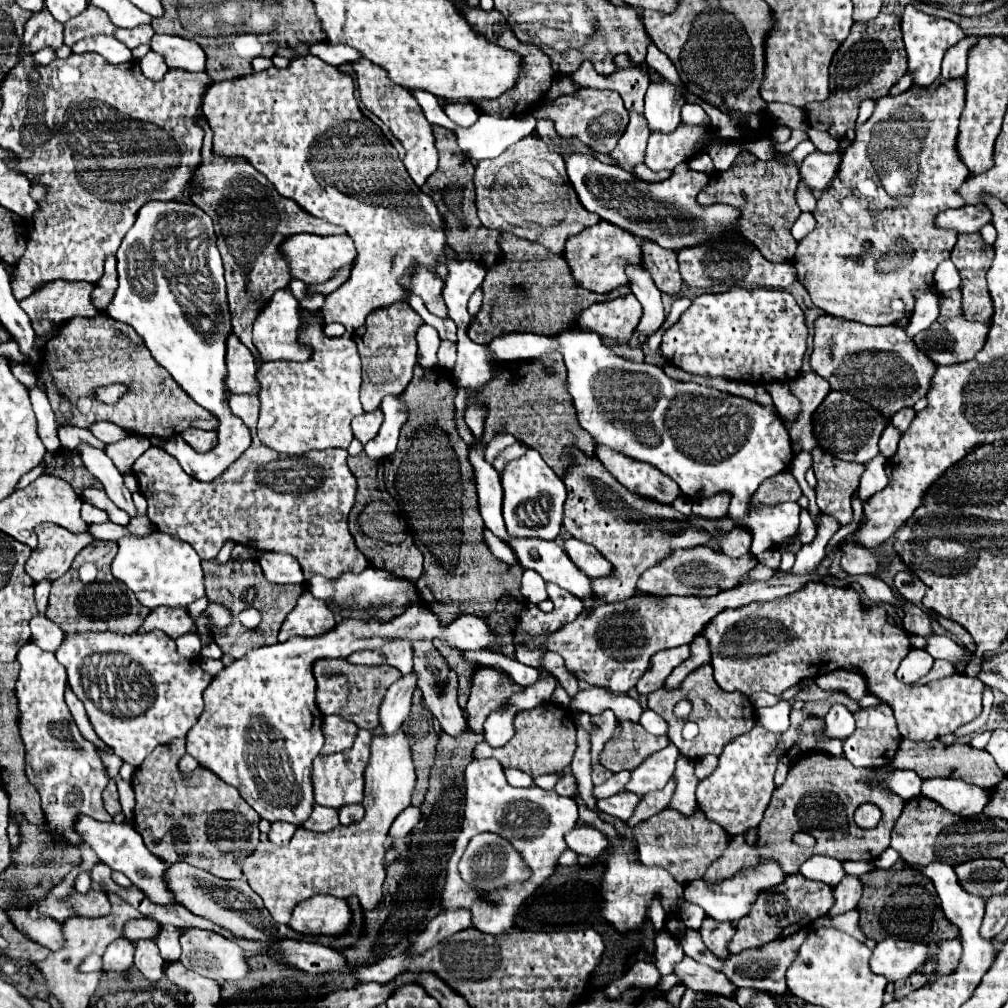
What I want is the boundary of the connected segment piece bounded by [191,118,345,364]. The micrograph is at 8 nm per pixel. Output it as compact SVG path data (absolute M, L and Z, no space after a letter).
M199 120L201 126L205 126L205 142L201 150L203 166L195 172L193 182L201 186L201 194L193 194L191 202L199 206L205 214L211 216L215 224L217 234L217 246L223 258L225 266L225 280L227 280L227 296L233 316L233 334L253 352L253 358L257 364L263 364L263 360L257 354L257 348L251 342L251 328L257 318L257 306L253 306L253 300L257 294L269 302L275 290L289 286L291 274L289 274L289 262L281 258L281 242L293 234L317 234L317 236L329 236L329 234L345 234L341 226L333 226L329 222L321 222L319 218L313 218L309 212L301 210L297 202L283 198L277 194L277 190L271 186L271 182L257 172L249 162L243 158L221 158L215 160L211 154L211 130L207 126L207 120Z

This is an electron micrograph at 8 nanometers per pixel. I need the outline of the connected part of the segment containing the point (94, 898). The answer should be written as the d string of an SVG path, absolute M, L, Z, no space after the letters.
M89 890L89 894L73 892L73 898L69 898L69 904L73 906L73 912L77 916L87 916L87 918L105 916L111 910L111 904L101 890Z

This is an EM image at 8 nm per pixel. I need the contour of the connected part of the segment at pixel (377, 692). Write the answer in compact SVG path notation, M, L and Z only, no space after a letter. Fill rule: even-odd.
M317 660L313 664L313 674L317 680L317 708L329 716L337 714L343 716L345 720L351 720L359 728L365 728L373 732L379 726L379 704L387 692L387 688L401 678L399 670L391 666L379 666L379 668L369 668L369 666L353 666L347 660ZM381 670L381 672L373 672Z

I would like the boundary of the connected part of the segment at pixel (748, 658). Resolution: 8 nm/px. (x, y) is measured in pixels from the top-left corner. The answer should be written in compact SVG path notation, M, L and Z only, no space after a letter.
M811 582L799 592L793 592L789 596L771 602L751 602L741 608L729 608L711 620L705 626L703 634L711 644L711 666L715 672L715 680L725 692L741 692L749 696L753 692L765 690L769 694L781 696L785 690L789 690L791 686L799 684L805 678L817 678L825 672L853 668L865 678L867 692L893 708L901 738L913 742L931 742L939 736L951 734L965 722L975 720L983 710L981 694L985 684L977 678L969 678L965 674L953 674L927 684L903 684L901 680L897 680L895 670L911 650L907 632L903 628L895 628L887 624L885 610L863 608L859 594L849 586Z

